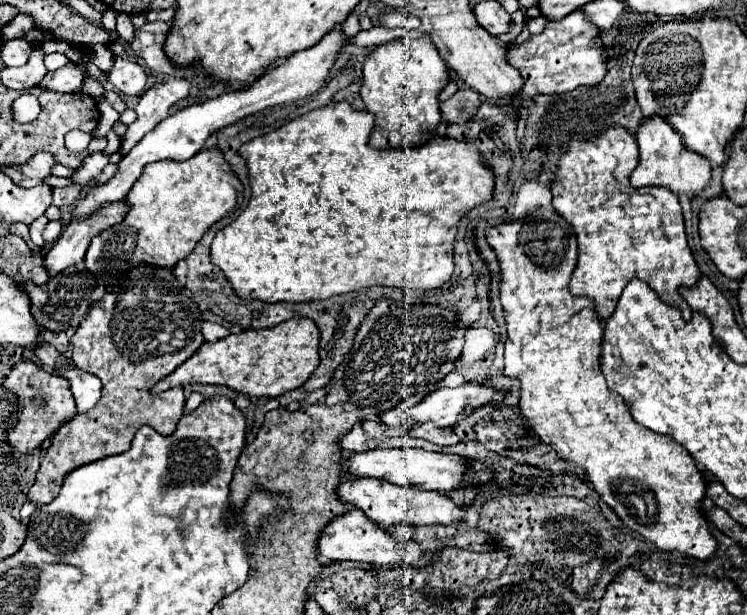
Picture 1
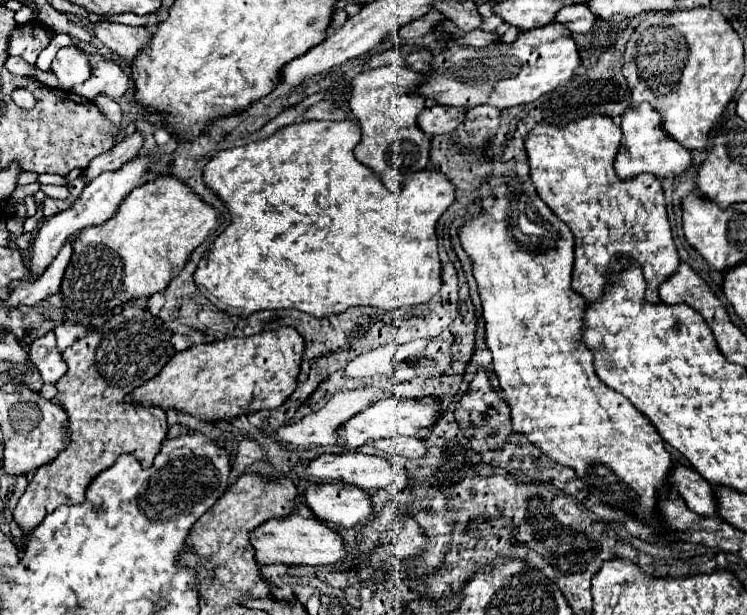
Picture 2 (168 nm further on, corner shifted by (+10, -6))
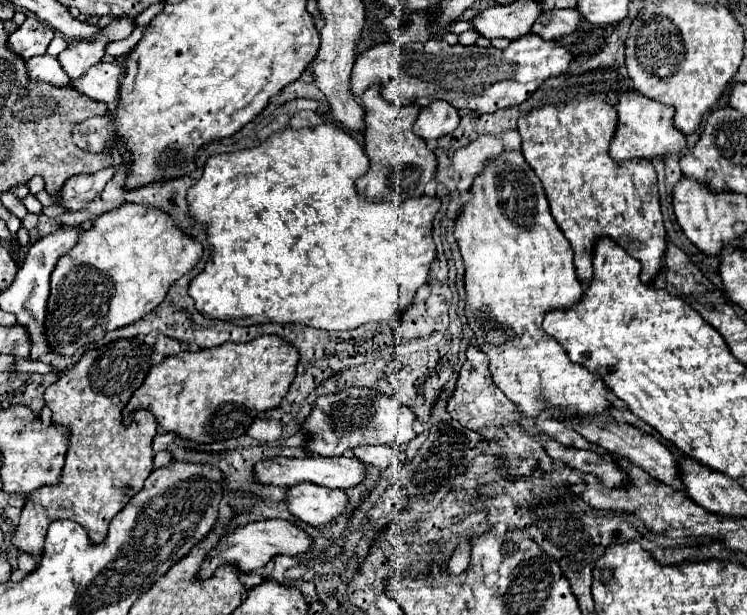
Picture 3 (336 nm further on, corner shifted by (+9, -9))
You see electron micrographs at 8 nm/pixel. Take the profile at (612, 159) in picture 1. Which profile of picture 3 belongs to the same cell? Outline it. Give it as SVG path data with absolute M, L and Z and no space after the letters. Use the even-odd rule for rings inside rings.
M604 99L542 105L518 119L518 131L522 137L522 153L544 185L552 217L574 249L580 283L588 285L592 277L594 239L598 235L610 235L642 263L640 279L650 285L662 267L666 251L656 171L644 159L614 161L608 157L608 147L616 131L616 107L610 107ZM630 239L638 241L638 249L630 245Z

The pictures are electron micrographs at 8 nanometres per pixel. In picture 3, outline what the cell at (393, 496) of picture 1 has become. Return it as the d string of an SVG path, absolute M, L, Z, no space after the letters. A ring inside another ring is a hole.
M298 483L290 487L284 501L288 501L288 511L296 519L312 527L330 523L348 505L348 497L344 491L326 489L314 483Z

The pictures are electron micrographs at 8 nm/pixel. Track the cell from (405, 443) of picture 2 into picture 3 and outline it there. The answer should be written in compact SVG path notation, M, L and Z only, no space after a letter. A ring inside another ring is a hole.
M370 445L370 447L358 447L358 449L352 449L352 455L356 459L360 459L364 465L372 465L372 467L378 467L378 469L386 469L390 463L392 463L392 457L398 457L398 459L404 459L404 453L398 451L394 453L394 449L390 445Z

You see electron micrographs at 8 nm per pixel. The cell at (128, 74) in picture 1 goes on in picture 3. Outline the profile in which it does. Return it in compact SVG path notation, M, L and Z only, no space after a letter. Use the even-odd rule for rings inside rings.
M100 61L98 65L90 67L82 77L72 79L72 85L94 101L116 103L120 89L120 75L122 71L116 63Z

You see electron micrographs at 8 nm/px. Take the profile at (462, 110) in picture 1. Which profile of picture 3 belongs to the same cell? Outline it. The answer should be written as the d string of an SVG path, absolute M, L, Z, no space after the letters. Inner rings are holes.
M432 101L428 107L420 109L420 115L414 123L414 133L424 141L444 137L452 133L460 123L460 115L446 101Z

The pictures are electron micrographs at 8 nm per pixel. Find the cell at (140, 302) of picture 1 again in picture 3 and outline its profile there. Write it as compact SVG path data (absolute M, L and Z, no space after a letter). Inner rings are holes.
M118 339L104 349L86 351L82 359L68 371L60 373L60 379L46 389L46 405L52 411L52 421L58 425L66 425L70 429L70 445L66 451L66 465L62 469L62 477L58 485L42 487L26 497L26 505L20 515L20 525L12 535L12 545L18 551L30 555L42 555L44 537L48 531L48 523L56 519L72 519L80 523L88 531L88 539L92 545L98 545L108 535L108 525L116 513L124 509L124 505L144 487L146 477L152 473L152 439L156 435L156 419L150 413L150 427L138 427L132 423L130 427L122 425L120 409L128 403L132 393L142 385L150 365L150 345L138 345L136 339Z

